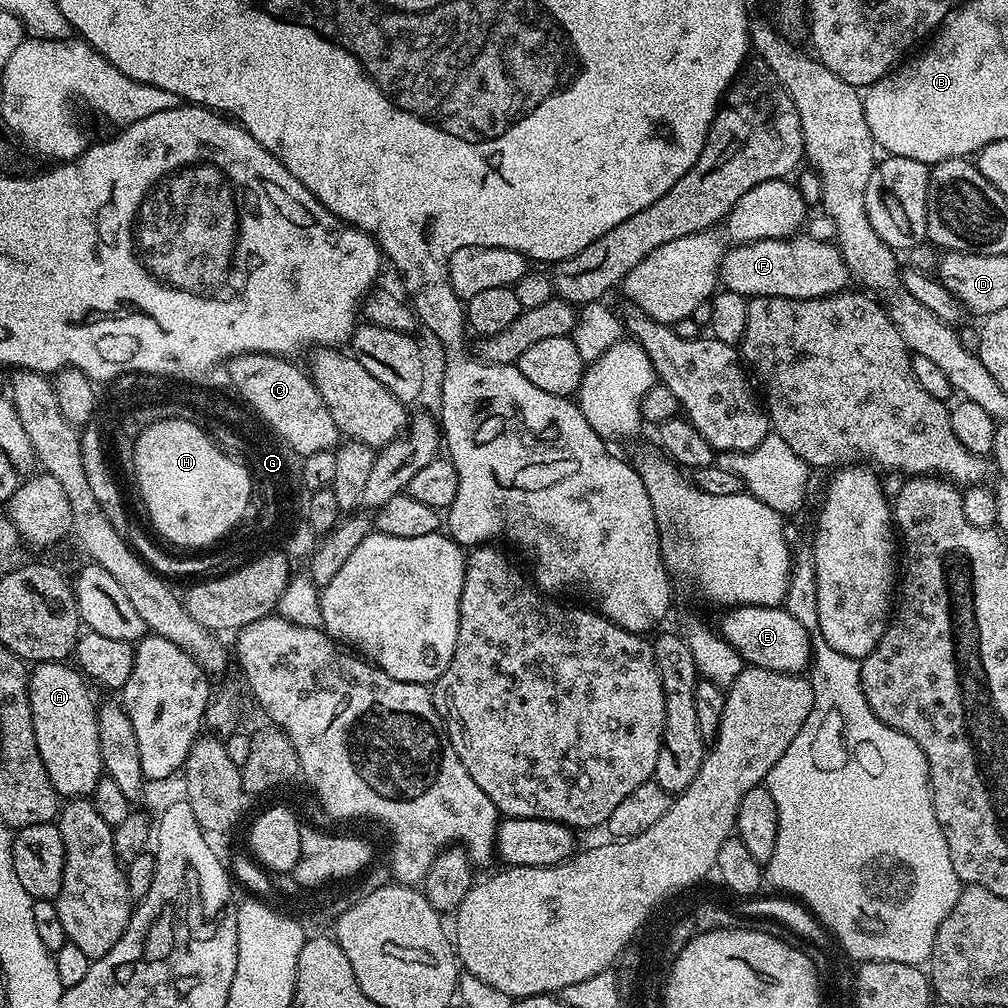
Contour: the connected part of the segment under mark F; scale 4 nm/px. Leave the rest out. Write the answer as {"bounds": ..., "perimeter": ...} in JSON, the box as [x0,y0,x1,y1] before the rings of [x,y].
{"bounds":[719,234,850,300],"perimeter":[[[797,234],[786,240],[755,240],[749,244],[729,247],[720,261],[719,283],[729,292],[737,292],[745,298],[753,296],[773,296],[774,298],[794,298],[813,300],[819,296],[832,296],[849,287],[850,273],[835,243],[823,244],[812,236]]]}

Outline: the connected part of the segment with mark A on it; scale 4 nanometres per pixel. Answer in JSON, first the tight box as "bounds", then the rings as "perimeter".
{"bounds":[28,660,102,798],"perimeter":[[[46,660],[31,669],[28,697],[34,738],[38,738],[38,754],[42,754],[42,766],[46,766],[46,774],[50,774],[57,796],[88,798],[102,778],[98,750],[98,704],[88,693],[89,681],[75,667],[68,666],[64,662]]]}

